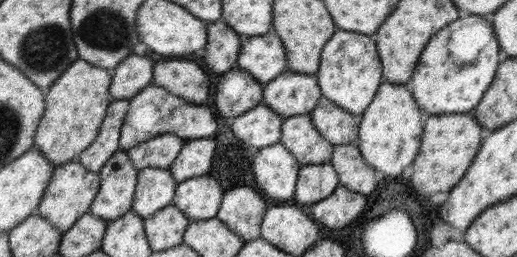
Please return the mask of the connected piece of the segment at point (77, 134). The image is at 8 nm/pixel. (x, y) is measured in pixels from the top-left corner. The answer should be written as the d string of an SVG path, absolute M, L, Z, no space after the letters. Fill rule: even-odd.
M79 58L62 72L45 94L45 111L34 133L33 148L37 148L51 162L52 167L71 161L74 156L86 150L98 136L108 105L114 99L109 93L111 76L111 70L94 66Z

